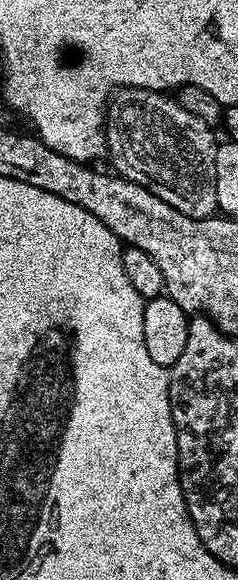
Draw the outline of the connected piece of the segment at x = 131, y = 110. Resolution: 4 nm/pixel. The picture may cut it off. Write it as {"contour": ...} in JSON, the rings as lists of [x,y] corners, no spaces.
{"contour":[[[117,89],[112,93],[111,100],[107,102],[105,132],[107,135],[106,152],[109,157],[111,153],[111,161],[115,164],[113,169],[118,176],[153,191],[153,195],[157,195],[157,199],[165,199],[165,203],[169,203],[169,207],[177,207],[177,211],[181,211],[181,215],[189,215],[190,217],[216,216],[219,208],[217,203],[217,171],[215,170],[217,140],[215,141],[214,135],[211,134],[214,133],[212,126],[206,125],[201,119],[197,119],[197,115],[189,115],[189,111],[185,111],[185,107],[178,105],[166,92],[153,89]]]}

